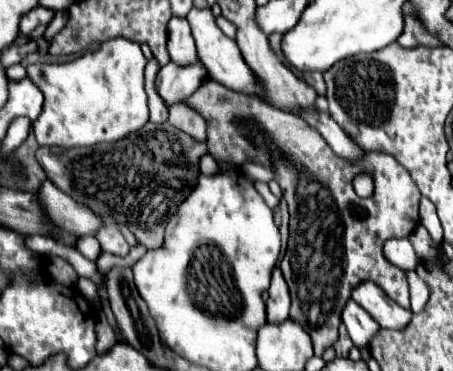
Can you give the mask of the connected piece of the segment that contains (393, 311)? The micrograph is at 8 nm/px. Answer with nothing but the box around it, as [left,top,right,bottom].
[351,282,411,330]

